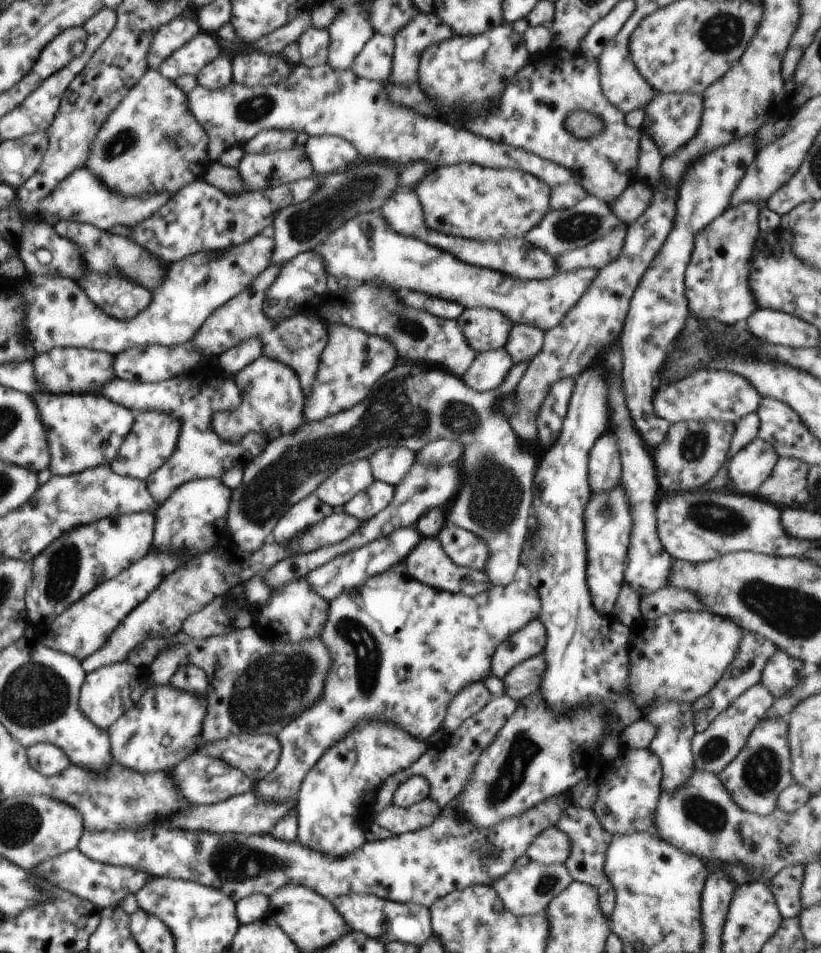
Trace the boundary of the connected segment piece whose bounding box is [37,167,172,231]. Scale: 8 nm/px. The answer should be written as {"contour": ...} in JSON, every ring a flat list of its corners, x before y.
{"contour":[[80,167,60,181,50,194,39,202,37,212,39,218,51,227,61,220,67,220,90,223,100,230,109,231,114,226,128,226,128,228,136,226,141,218,151,217,160,210,171,196,168,193,148,193,140,197,117,195,99,177,88,169]]}

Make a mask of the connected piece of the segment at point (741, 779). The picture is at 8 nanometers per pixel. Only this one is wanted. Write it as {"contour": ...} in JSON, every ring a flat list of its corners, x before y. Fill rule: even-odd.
{"contour":[[762,719,750,733,740,754,717,774,742,810,757,815,771,815,777,808,779,794,793,783,788,731,787,719]]}

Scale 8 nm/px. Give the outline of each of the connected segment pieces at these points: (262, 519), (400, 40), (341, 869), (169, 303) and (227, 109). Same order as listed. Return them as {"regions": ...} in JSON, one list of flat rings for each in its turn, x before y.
{"regions":[[[408,361,398,362,394,368,391,368,387,373,384,373,380,377,380,380,377,380,374,383,374,386,372,386,370,392,366,395,366,398,363,398,358,404,352,405,349,409,337,412,332,416,324,417,319,421,306,421,298,427,296,432,279,436,278,438,267,442,263,452,260,453,255,459,252,459,252,462,249,462,248,466,244,468,242,484,236,490,232,491,226,526,226,531,230,534,231,544,234,547,240,548,240,550,246,553,254,553,258,549,262,548,266,540,269,540,272,537,275,524,279,521,281,515,288,512,291,506,294,506,294,504,300,502,303,498,306,498,308,495,314,493,315,490,333,472,336,472,340,467,343,467,348,463,360,459,369,459,375,450,378,450,382,447,406,447,410,450,413,450,416,454,428,443,440,439,446,439,449,441,459,441,465,449,464,454,462,454,462,458,460,458,460,462,462,461,462,486,459,488,456,496,454,496,454,504,452,504,450,512,446,514,446,523,454,524,463,529,468,529,476,536,480,537,484,542,486,542,487,547,489,548,489,562,488,566,485,567,484,572,488,575,490,584,507,585,508,583,511,583,514,581,514,574,516,574,516,570,518,570,518,565,520,564,519,558,526,542,525,538,527,537,527,532,530,530,530,524,528,524,528,520,530,520,530,516,532,516,532,503,534,496,532,488,534,481,532,478,534,478,534,470,536,470,537,466,536,460,534,460,534,458,528,454,528,450,530,450,530,448,526,448,522,442,520,442,519,438,516,436,516,433,509,425,509,422,503,417,502,413,497,414,497,411,499,410,499,401,502,401,505,397,508,397,515,392,516,385,519,383,519,380,522,378,522,375,524,374,524,371,527,369,528,365,528,363,513,365,511,371,502,381,502,384,499,386,499,388,496,387,491,391,478,392,474,389,471,389,469,386,466,386,460,377,457,377,455,374,449,373,442,368,426,368,416,363,409,363]],[[419,12,398,34,395,40,390,83,409,87,419,77,419,62,423,50,454,37,453,30,433,12]],[[560,793,555,797,539,802,531,809,515,817,500,821,496,828,482,829,464,822,456,814,457,802,452,799,436,818,436,822,428,828,416,832,393,835,386,840,378,842,366,841,356,852,347,854,346,857,330,857,319,850,309,849,298,839,286,842,276,838,271,833,263,835,250,835,249,837,234,833,211,833,208,831,189,831,162,824,148,826,148,830,118,830,114,831,89,831,84,829,78,841,77,848,80,852,95,861,108,863,114,866,129,866,137,871,144,871,152,878,168,877,194,881,204,886,220,890,226,897,235,903,254,893,266,895,268,898,280,887,292,884,305,886,316,894,329,900,350,893,363,895,376,895,397,903,412,903,430,908,434,901,454,891,464,890,474,885,492,885,498,879,508,874,513,869,516,860,527,852,532,841,547,828,556,826,566,809,572,806,571,793]],[[254,236,250,242,234,245,223,251,198,251,178,262,168,264,163,281,150,291,153,296,151,305,146,310,140,311,140,314,133,319,128,319,128,322,110,318,92,300,88,300,86,294,80,290,80,286,74,284,72,280,66,280,56,272,41,270,36,276,24,280,26,284,23,284,20,290,20,293,25,296,26,318,26,324,21,327,21,337,27,342,27,345,33,346,38,355,64,346,89,348,117,355,133,346,159,344,172,348,183,345,191,340,205,322,211,320,214,310,225,305,245,288,250,288,254,279,273,262,274,247,274,237]],[[301,62,297,63,283,81,269,85,254,85,249,87,237,82,228,83,228,86,218,90,210,90,202,85,196,85,187,96,188,110,196,117,200,126,207,132,209,141,207,144,207,157,211,163,217,162,221,154,236,145,246,144,255,134,270,129,279,131,294,131,306,133,311,136,334,135,345,138,352,146,356,147,361,158,367,160,380,160,403,167,416,161,424,161,434,168,460,162,472,162,478,166,488,166,494,169,516,169,539,178,544,184,554,188,564,183,579,182,579,174,567,169,555,162,546,160,537,154,528,152,505,142,492,142,484,136,472,134,462,128,454,128,450,124,444,124,436,118,417,113,409,108,402,108,389,101,385,93,383,81,371,81,359,77,351,68,344,70,331,69,326,62,324,64,307,68]]]}

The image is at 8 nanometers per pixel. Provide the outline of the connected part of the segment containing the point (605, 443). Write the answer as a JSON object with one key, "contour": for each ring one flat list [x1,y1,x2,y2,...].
{"contour":[[615,432,602,434,588,454,589,486,592,491,610,490,610,486,620,485,623,471,619,442]]}

